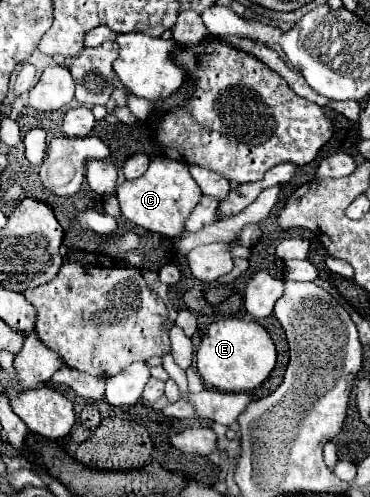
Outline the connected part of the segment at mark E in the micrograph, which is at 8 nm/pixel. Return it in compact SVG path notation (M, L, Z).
M223 317L209 325L207 335L203 337L197 349L195 365L207 387L215 387L219 391L229 393L241 393L261 385L273 371L275 359L277 353L273 339L263 325L237 317Z

